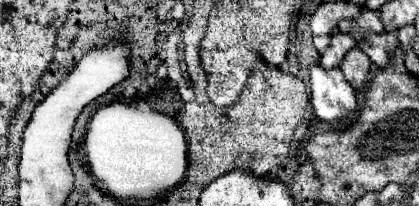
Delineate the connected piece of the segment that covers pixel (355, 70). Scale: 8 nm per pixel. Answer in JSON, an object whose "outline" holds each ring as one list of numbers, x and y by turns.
{"outline":[[352,48,352,52,348,52,348,56,344,56,340,70,344,72,346,80,352,84,352,88,362,88,364,80,370,74,370,58,360,50,360,48]]}

